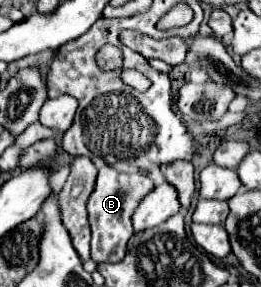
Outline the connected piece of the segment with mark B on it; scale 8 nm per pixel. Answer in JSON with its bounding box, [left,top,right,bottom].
[87,165,153,263]

